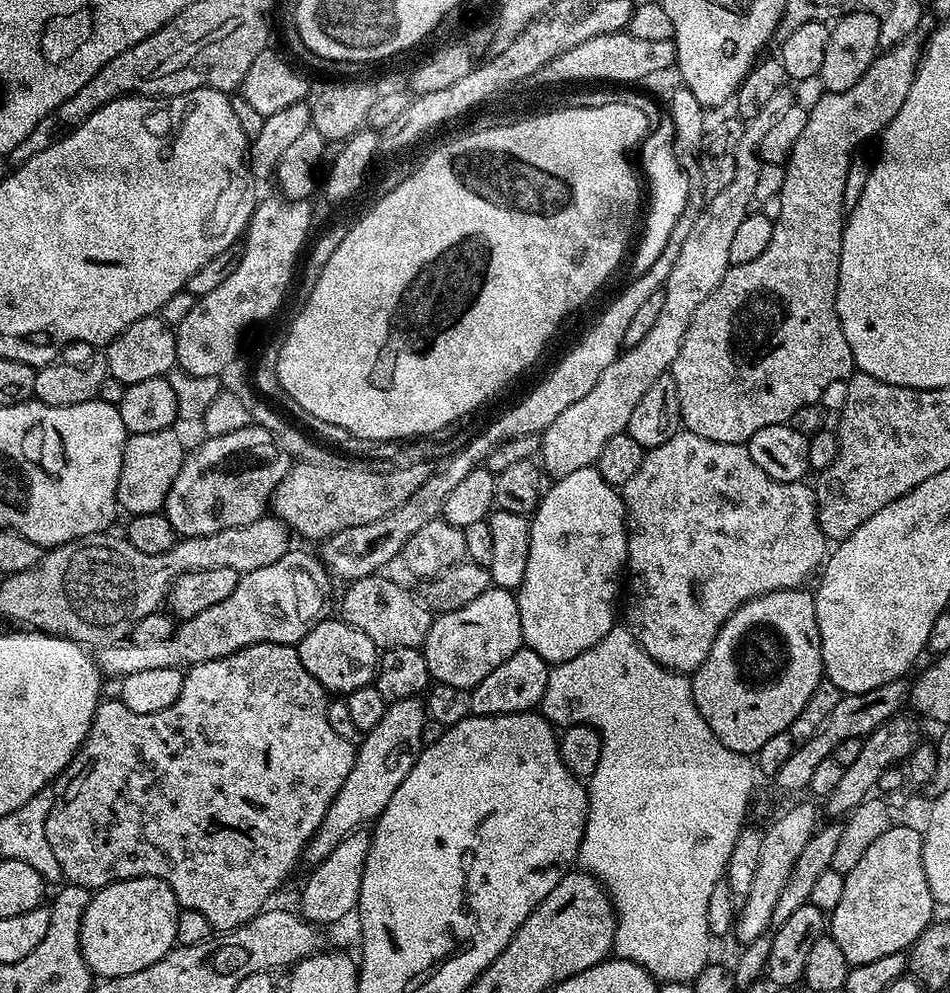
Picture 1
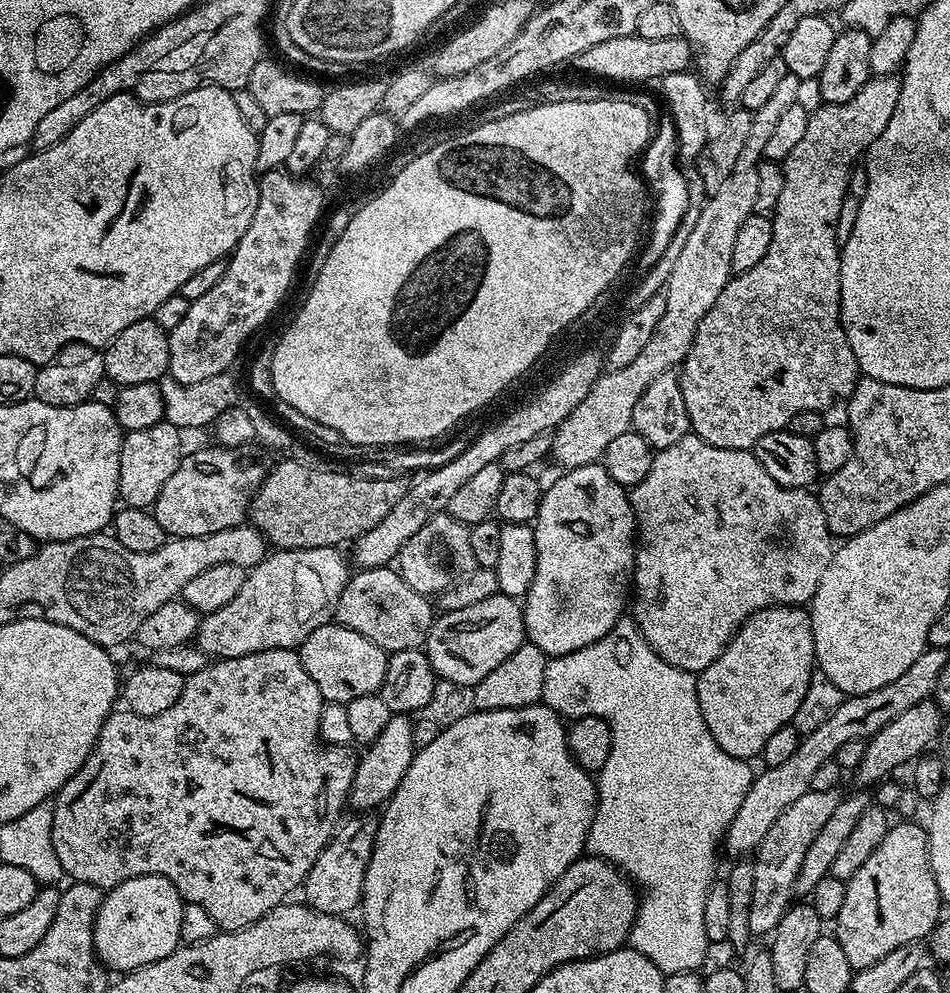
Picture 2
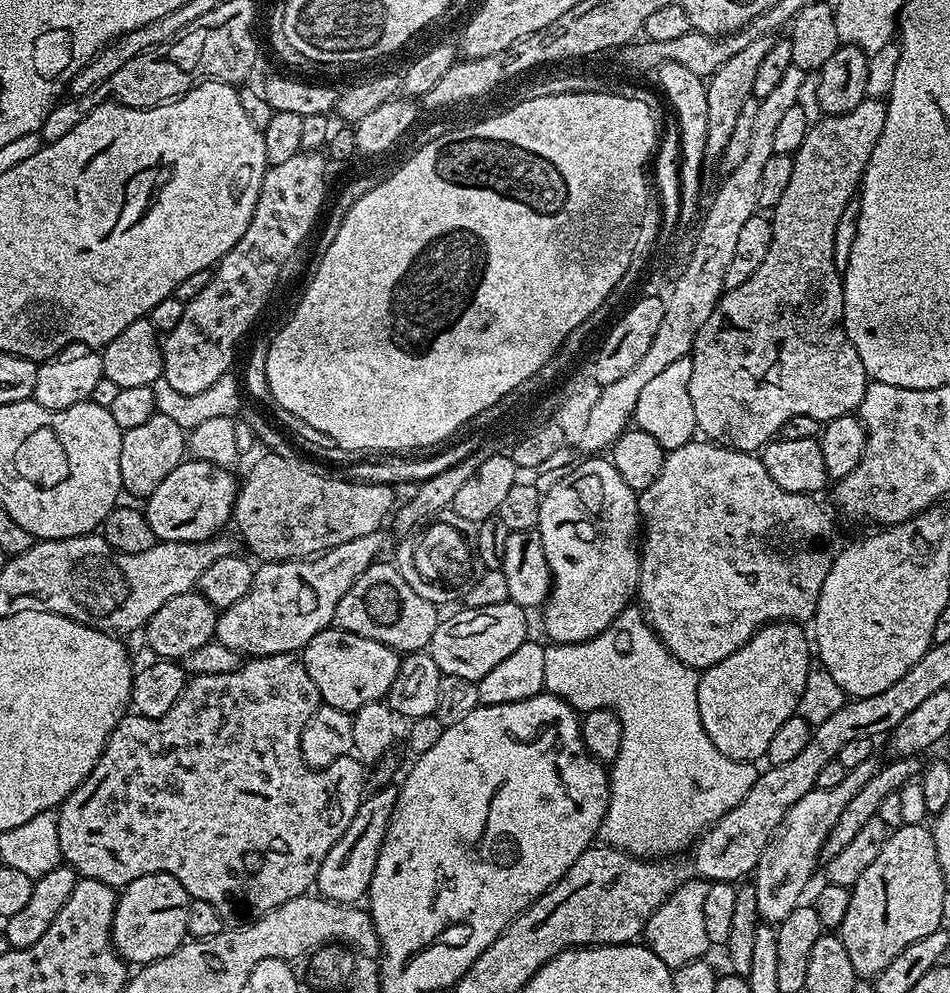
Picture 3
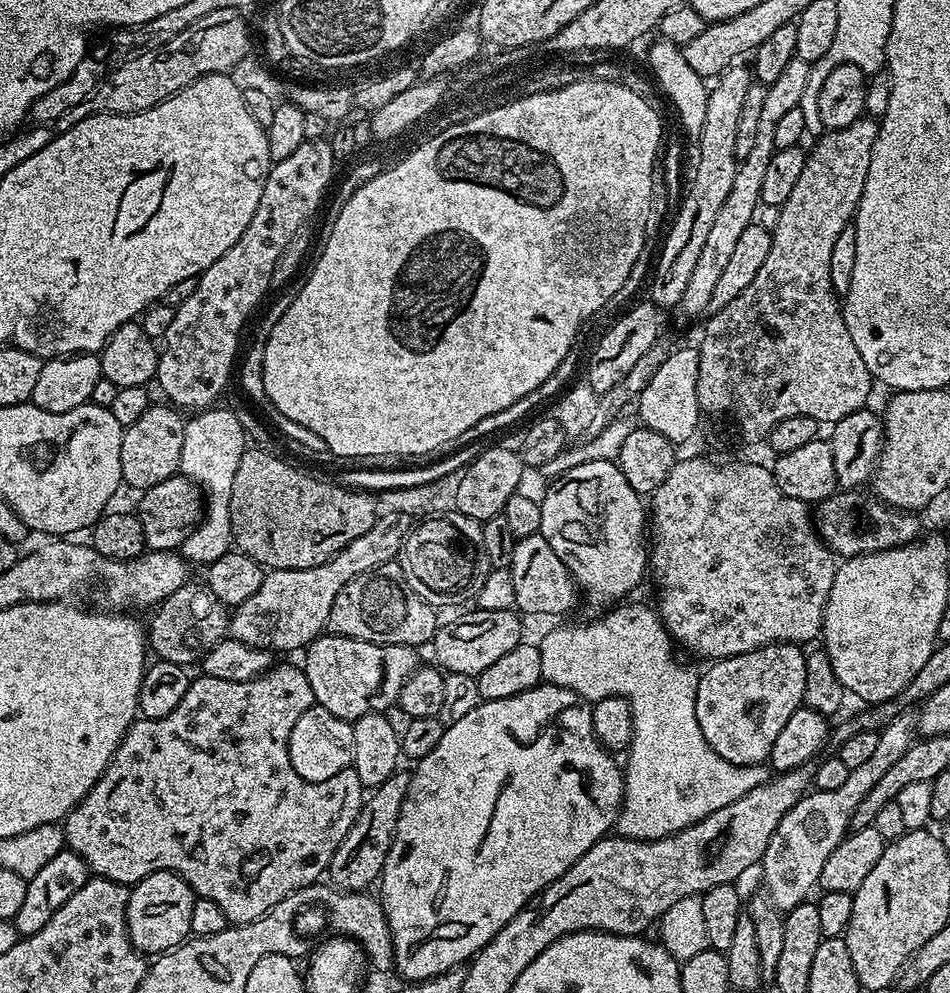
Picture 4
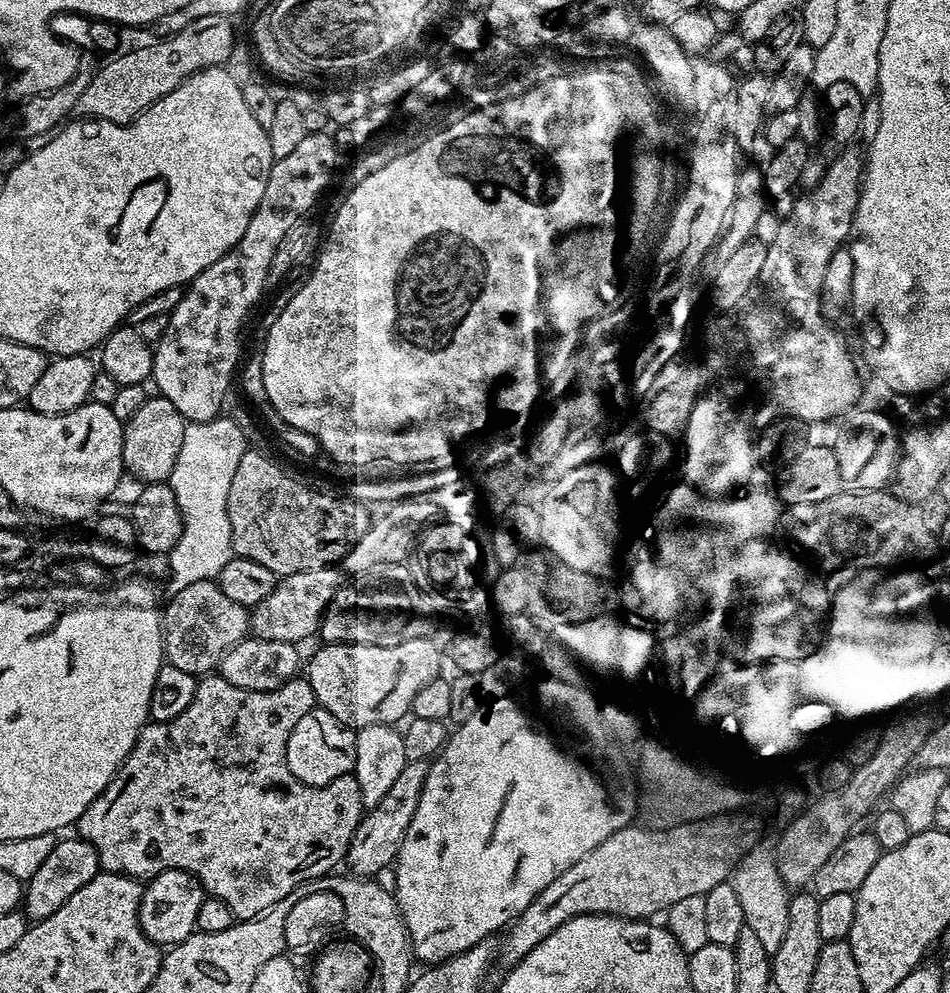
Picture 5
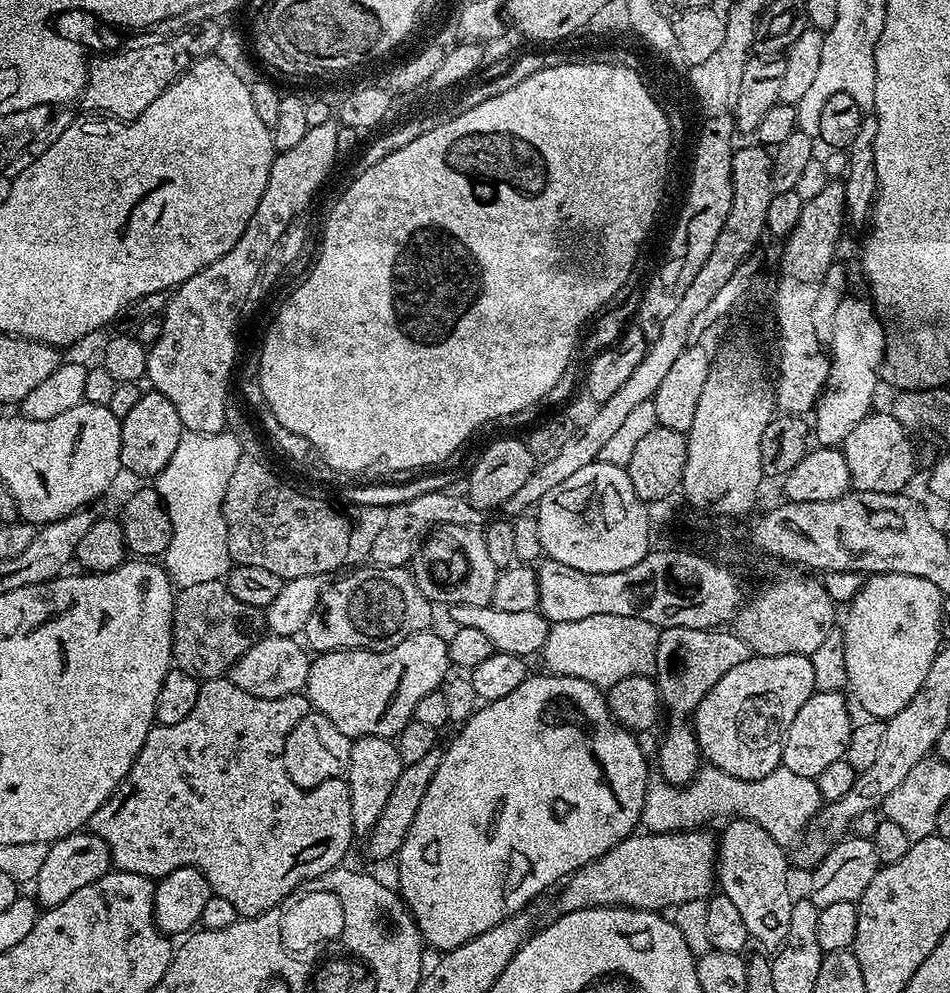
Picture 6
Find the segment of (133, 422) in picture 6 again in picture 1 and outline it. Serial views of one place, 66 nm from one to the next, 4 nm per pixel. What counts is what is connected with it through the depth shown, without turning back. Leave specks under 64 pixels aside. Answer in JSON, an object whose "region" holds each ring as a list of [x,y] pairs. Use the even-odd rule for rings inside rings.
{"region":[[[175,427],[166,430],[154,430],[150,434],[131,434],[124,444],[122,454],[122,470],[118,478],[116,502],[132,516],[154,514],[161,511],[166,502],[166,494],[170,494],[170,486],[174,486],[174,478],[178,478],[178,470],[182,470],[182,462],[186,455],[184,440],[176,433]]]}

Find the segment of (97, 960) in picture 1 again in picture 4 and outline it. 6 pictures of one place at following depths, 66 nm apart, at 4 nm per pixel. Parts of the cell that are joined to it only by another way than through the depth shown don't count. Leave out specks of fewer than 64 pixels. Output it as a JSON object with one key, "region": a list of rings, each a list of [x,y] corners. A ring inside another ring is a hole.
{"region":[[[152,872],[131,885],[126,910],[130,942],[145,954],[171,952],[183,944],[190,936],[190,910],[194,910],[196,897],[192,887],[177,872]]]}

